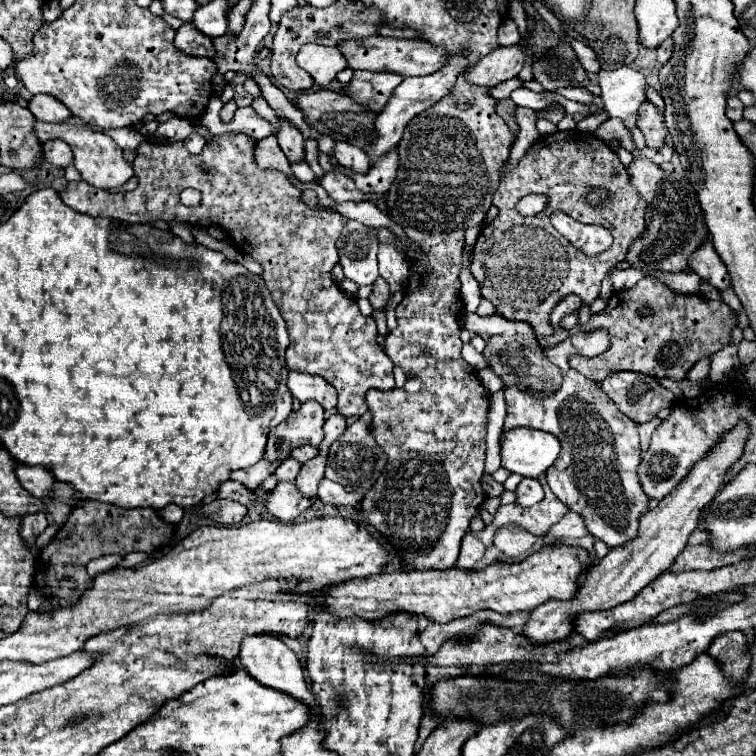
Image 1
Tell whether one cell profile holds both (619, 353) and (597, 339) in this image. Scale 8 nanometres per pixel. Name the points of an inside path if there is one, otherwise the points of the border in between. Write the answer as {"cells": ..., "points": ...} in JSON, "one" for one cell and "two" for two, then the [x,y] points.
{"cells":"two","points":[[577,331],[604,327],[609,332],[611,346],[608,351],[593,358],[575,356]]}

